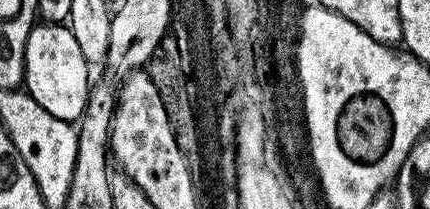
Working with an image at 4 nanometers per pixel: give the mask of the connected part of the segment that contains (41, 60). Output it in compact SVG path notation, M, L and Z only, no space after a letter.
M39 22L33 26L24 47L23 86L55 118L69 123L80 121L88 101L91 73L68 25Z

